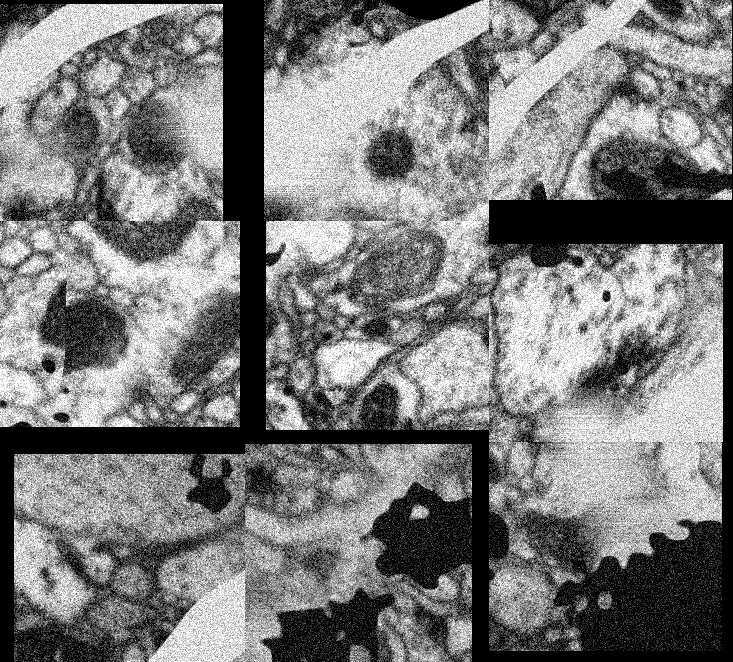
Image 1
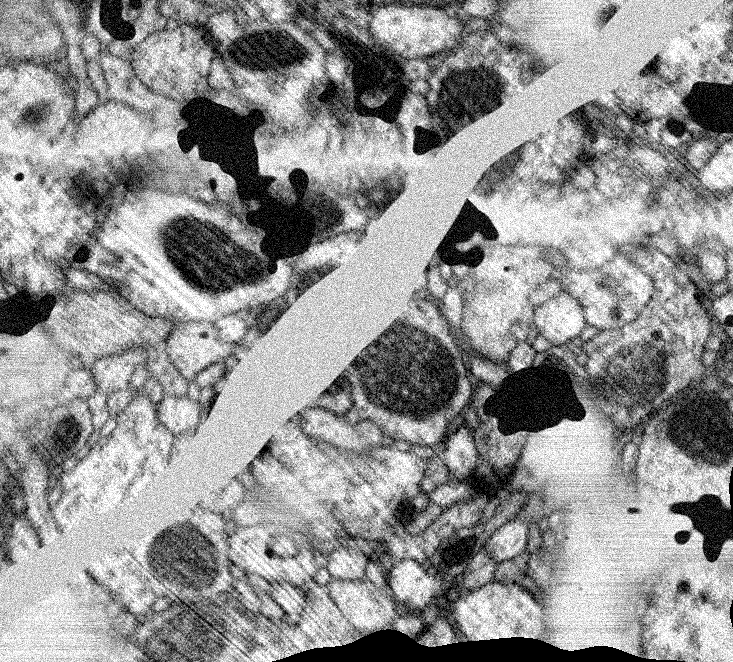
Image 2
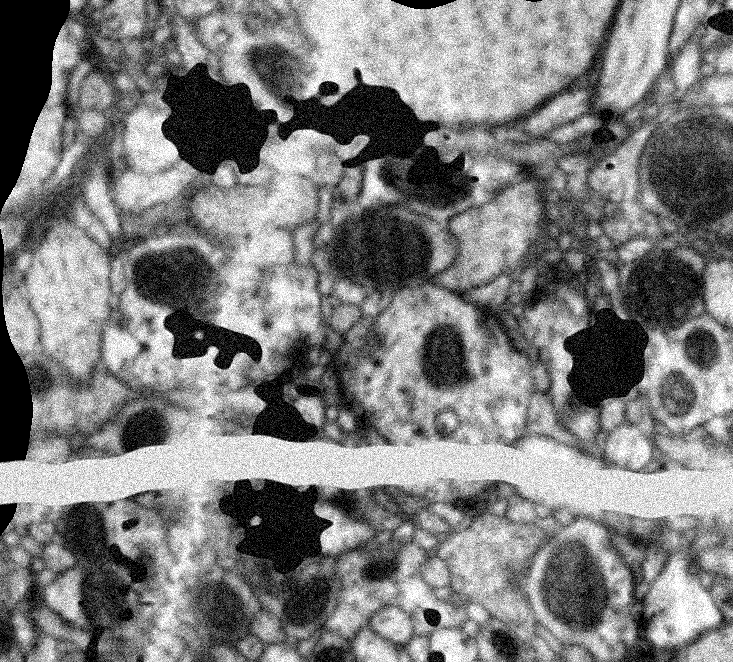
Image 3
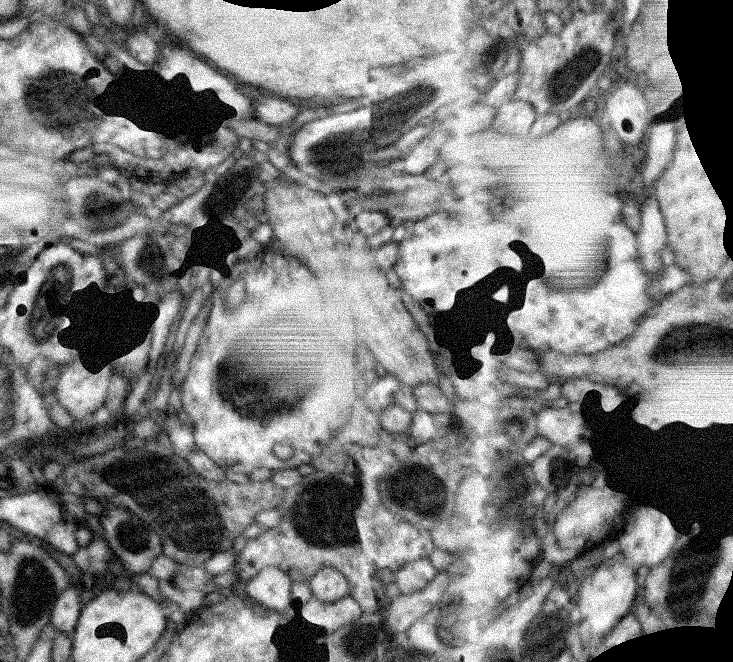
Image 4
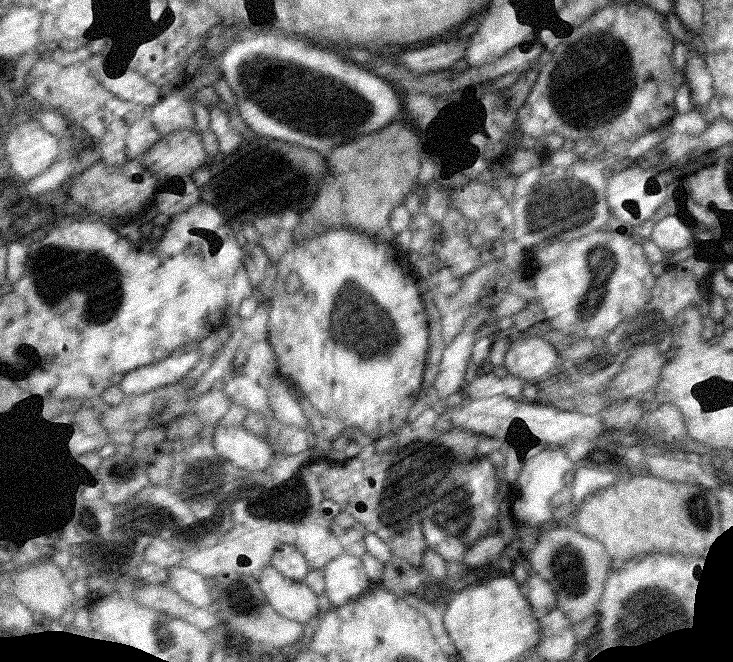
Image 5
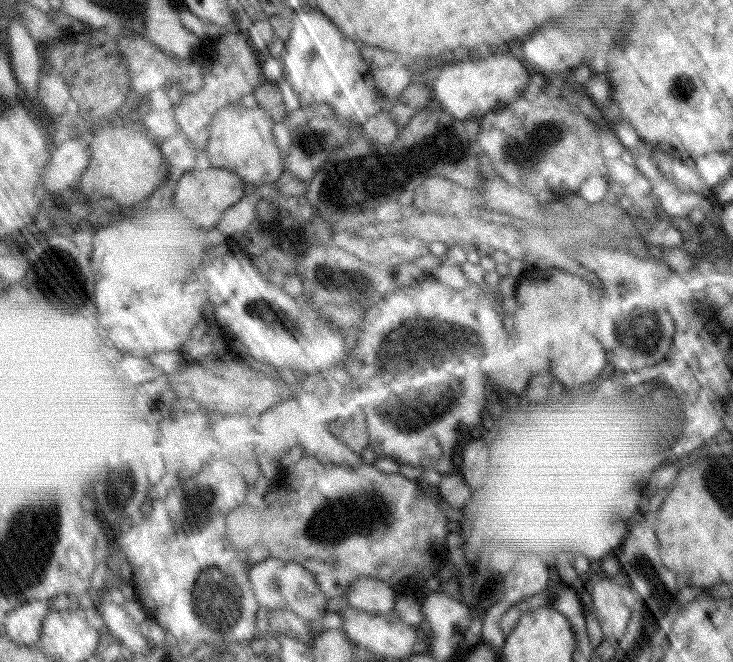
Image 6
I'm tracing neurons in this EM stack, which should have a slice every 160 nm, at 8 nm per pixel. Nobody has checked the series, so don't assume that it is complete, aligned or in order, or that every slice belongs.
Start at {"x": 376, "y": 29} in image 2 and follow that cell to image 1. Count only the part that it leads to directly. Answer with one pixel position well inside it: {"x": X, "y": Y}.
{"x": 198, "y": 575}

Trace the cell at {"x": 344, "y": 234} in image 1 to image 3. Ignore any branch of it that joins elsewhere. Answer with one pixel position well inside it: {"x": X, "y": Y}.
{"x": 626, "y": 447}

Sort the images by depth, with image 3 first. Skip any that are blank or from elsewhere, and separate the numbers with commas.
3, 5, 4, 1, 6, 2

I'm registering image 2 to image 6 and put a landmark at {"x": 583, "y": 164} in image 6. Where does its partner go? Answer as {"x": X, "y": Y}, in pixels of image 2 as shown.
{"x": 551, "y": 136}

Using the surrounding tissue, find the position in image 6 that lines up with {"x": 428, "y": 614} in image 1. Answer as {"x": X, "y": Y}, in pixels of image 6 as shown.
{"x": 708, "y": 300}

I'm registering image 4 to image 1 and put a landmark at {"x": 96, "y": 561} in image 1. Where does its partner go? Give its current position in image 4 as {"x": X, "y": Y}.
{"x": 337, "y": 108}

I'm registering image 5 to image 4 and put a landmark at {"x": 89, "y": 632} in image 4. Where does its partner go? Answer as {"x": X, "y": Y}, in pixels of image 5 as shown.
{"x": 512, "y": 620}

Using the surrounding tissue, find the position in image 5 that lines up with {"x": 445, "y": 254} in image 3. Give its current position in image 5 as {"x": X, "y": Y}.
{"x": 343, "y": 180}

